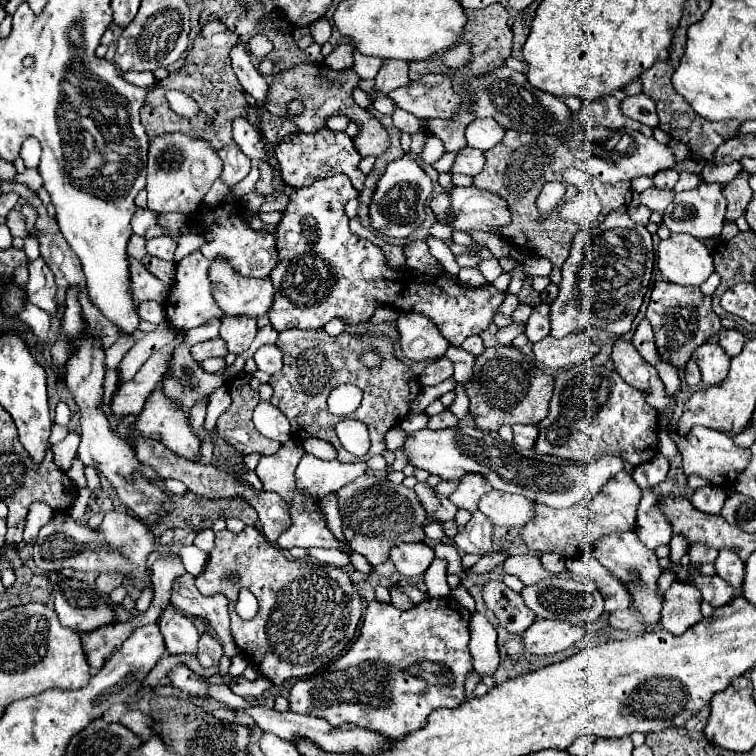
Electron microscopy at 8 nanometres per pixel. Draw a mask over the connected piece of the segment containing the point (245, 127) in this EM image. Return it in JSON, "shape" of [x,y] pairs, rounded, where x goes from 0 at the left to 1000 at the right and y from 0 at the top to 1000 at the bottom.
{"shape":[[[313,155],[308,160],[308,184],[311,189],[319,194],[319,200],[329,208],[329,210],[345,210],[345,213],[356,213],[356,200],[351,197],[351,184],[343,176],[340,168],[335,168],[327,157]]]}

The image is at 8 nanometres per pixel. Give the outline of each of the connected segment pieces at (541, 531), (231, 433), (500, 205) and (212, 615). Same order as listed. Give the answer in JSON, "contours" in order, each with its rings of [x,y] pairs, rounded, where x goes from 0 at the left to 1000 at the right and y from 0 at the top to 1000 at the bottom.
{"contours":[[[[827,623],[819,631],[808,631],[800,647],[784,660],[771,660],[753,673],[729,673],[724,668],[708,665],[708,684],[689,700],[689,713],[700,729],[737,731],[742,739],[763,739],[771,731],[782,731],[787,716],[808,702],[829,702],[840,697],[840,681],[848,663],[848,647],[837,631]]],[[[319,493],[313,499],[308,499],[303,507],[300,507],[300,517],[308,528],[308,533],[303,536],[303,541],[287,554],[287,575],[295,578],[303,589],[308,589],[311,594],[316,594],[319,599],[345,599],[345,602],[361,602],[372,586],[369,583],[358,583],[353,578],[348,578],[337,565],[335,565],[335,557],[332,557],[332,546],[337,541],[337,536],[343,533],[343,504],[329,496],[329,493]]],[[[623,247],[597,250],[597,292],[602,306],[639,306],[657,311],[660,303],[676,295],[673,269],[657,255]]],[[[250,758],[234,763],[229,771],[229,782],[226,782],[226,798],[234,806],[239,806],[242,813],[271,819],[276,835],[282,835],[287,840],[300,869],[316,866],[319,858],[311,853],[311,848],[306,843],[300,792],[295,787],[271,790],[261,782],[261,776],[255,771],[258,769]]]]}

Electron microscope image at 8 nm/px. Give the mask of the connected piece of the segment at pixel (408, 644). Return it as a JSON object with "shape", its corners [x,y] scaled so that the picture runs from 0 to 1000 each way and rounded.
{"shape":[[[583,790],[583,792],[565,792],[560,798],[552,798],[549,803],[538,806],[538,808],[530,808],[525,803],[520,803],[517,798],[501,798],[501,795],[493,795],[485,800],[483,806],[483,819],[480,819],[480,827],[478,827],[478,837],[472,843],[472,848],[464,853],[464,858],[451,869],[446,872],[433,888],[427,890],[419,890],[419,893],[411,893],[409,898],[396,898],[385,917],[382,917],[382,930],[385,930],[385,940],[390,943],[398,943],[398,946],[414,946],[414,948],[425,948],[430,954],[435,954],[438,959],[448,962],[454,956],[467,956],[467,959],[475,959],[480,964],[491,964],[496,970],[507,970],[507,975],[517,975],[517,978],[533,978],[536,972],[541,972],[544,967],[554,964],[562,959],[562,951],[565,946],[573,940],[573,938],[581,938],[581,935],[607,935],[612,927],[615,927],[615,896],[618,890],[626,885],[626,869],[620,864],[620,819],[623,819],[623,811],[607,800],[599,790]]]}

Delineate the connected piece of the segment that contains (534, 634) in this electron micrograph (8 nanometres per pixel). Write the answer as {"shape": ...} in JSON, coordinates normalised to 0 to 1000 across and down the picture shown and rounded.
{"shape":[[[708,821],[692,837],[692,853],[702,866],[729,866],[761,853],[771,843],[774,832],[753,827],[747,821]]]}

